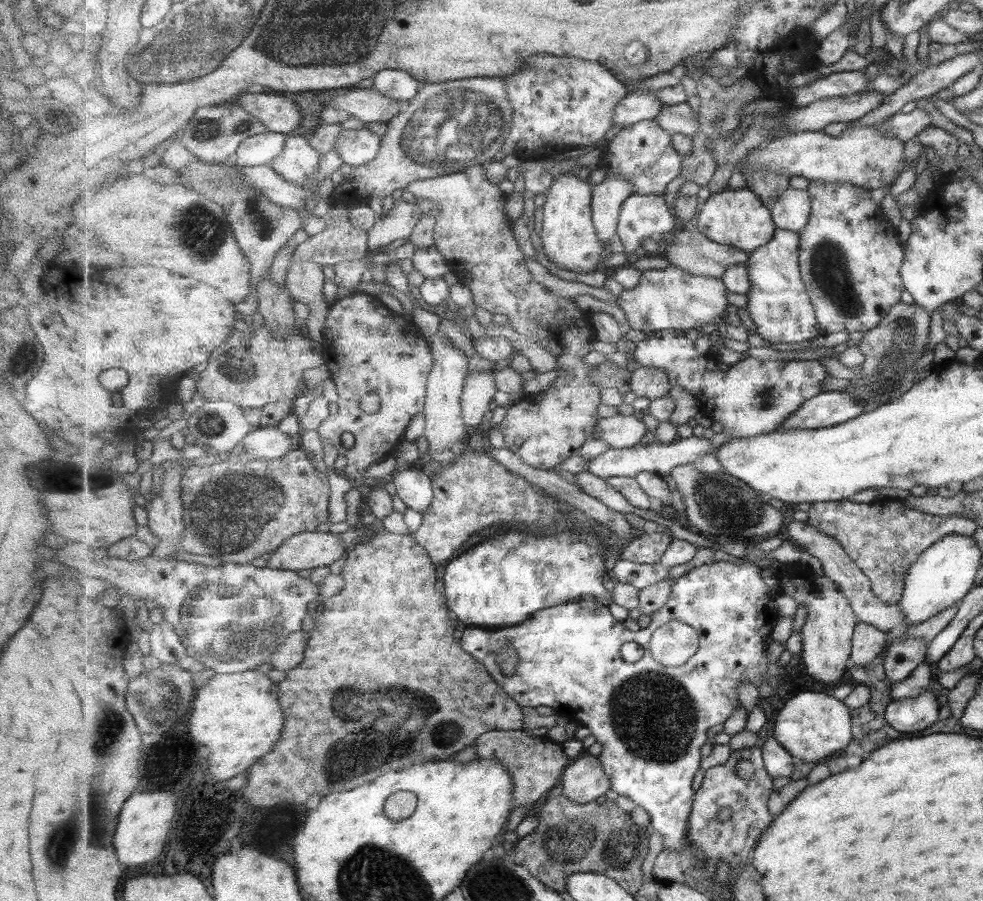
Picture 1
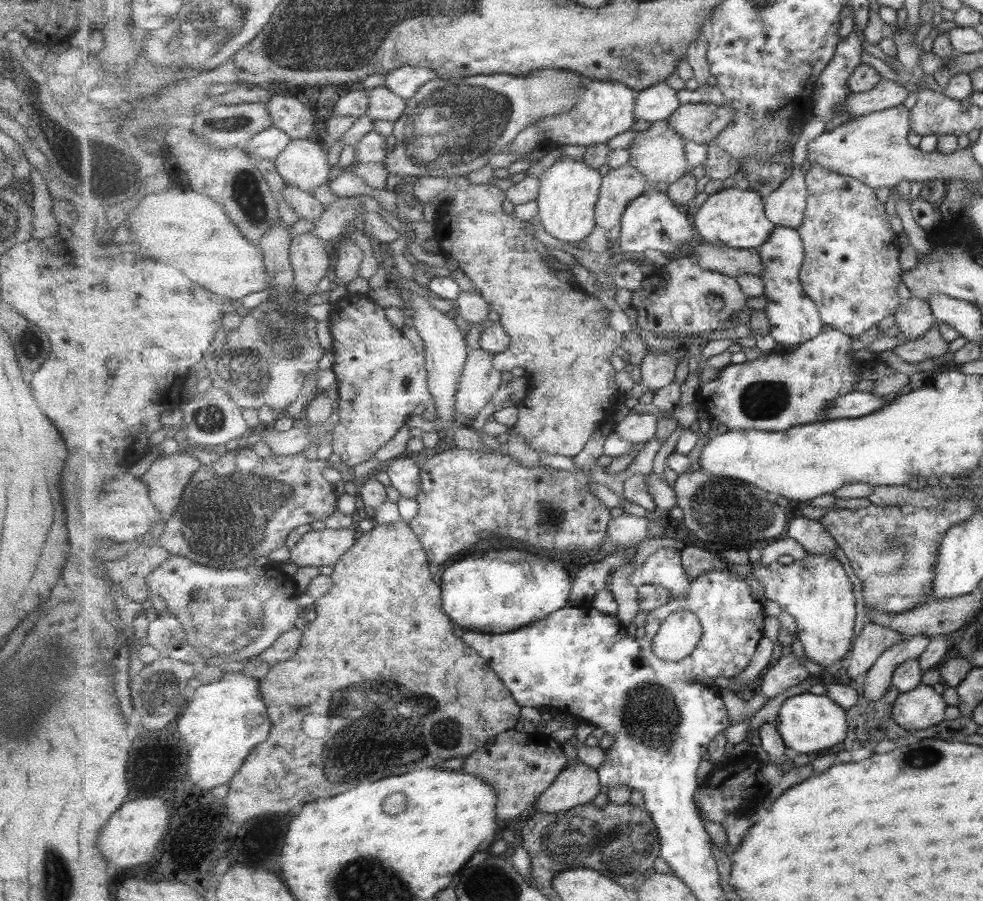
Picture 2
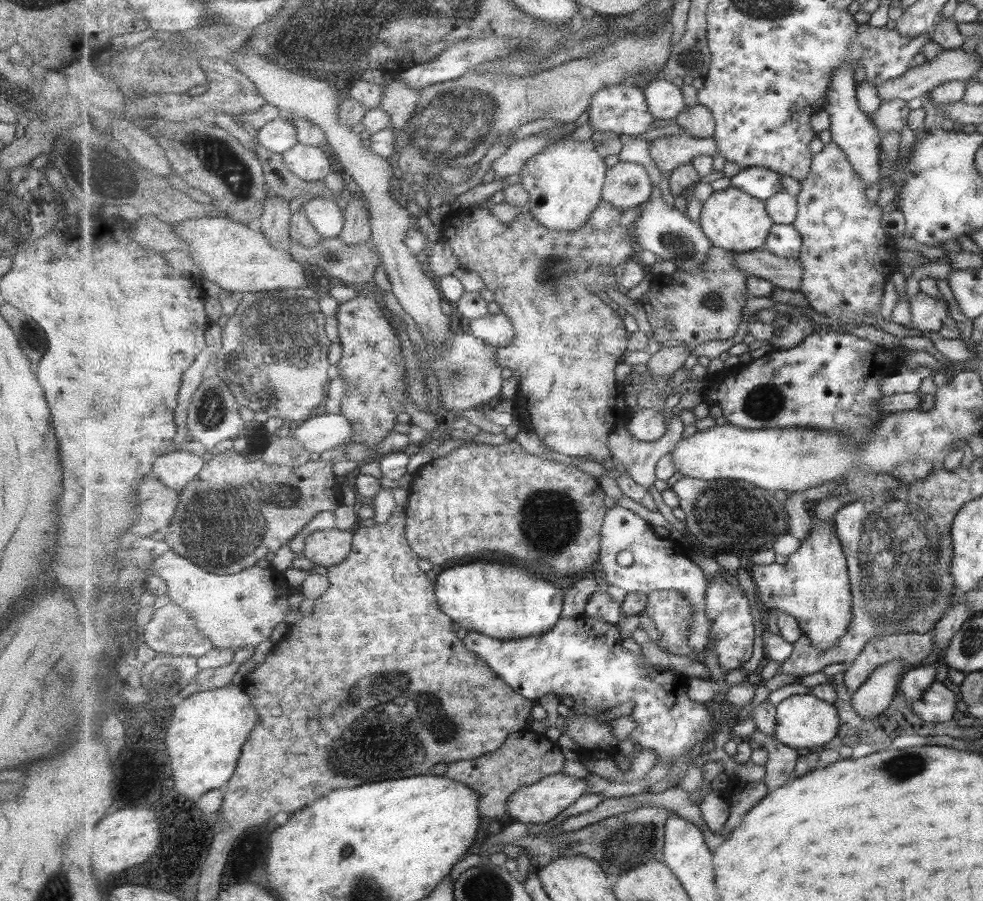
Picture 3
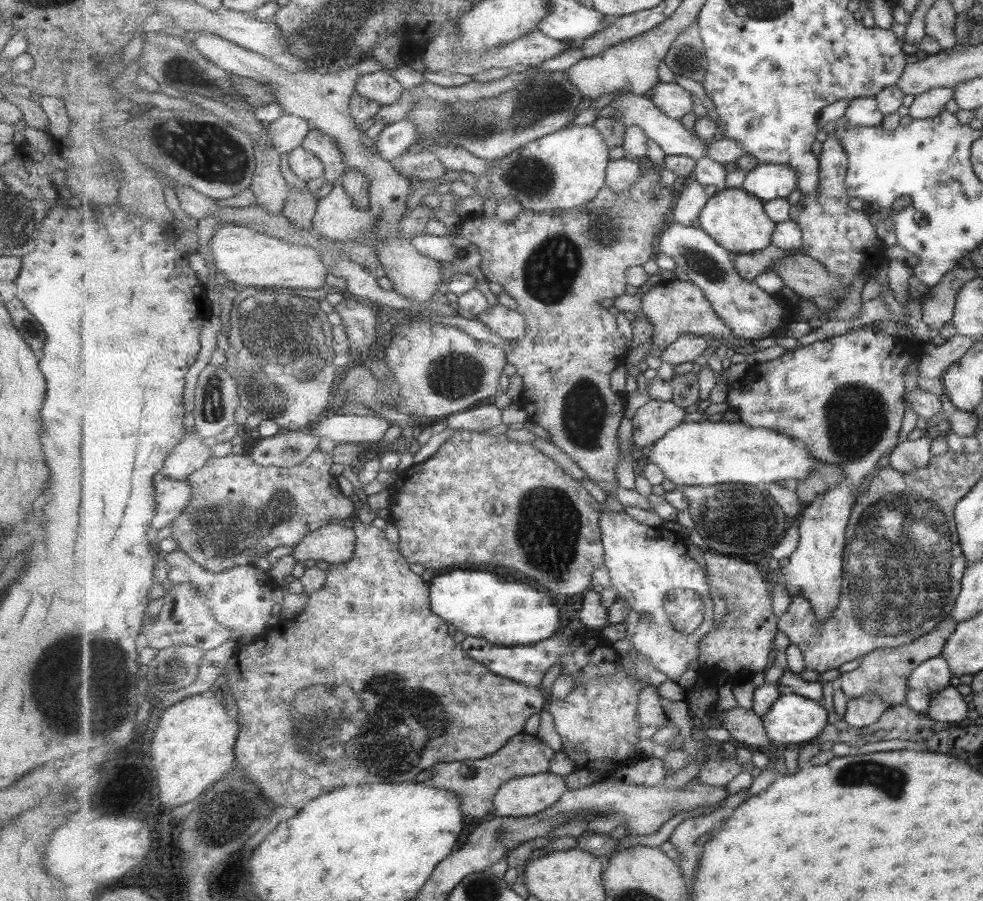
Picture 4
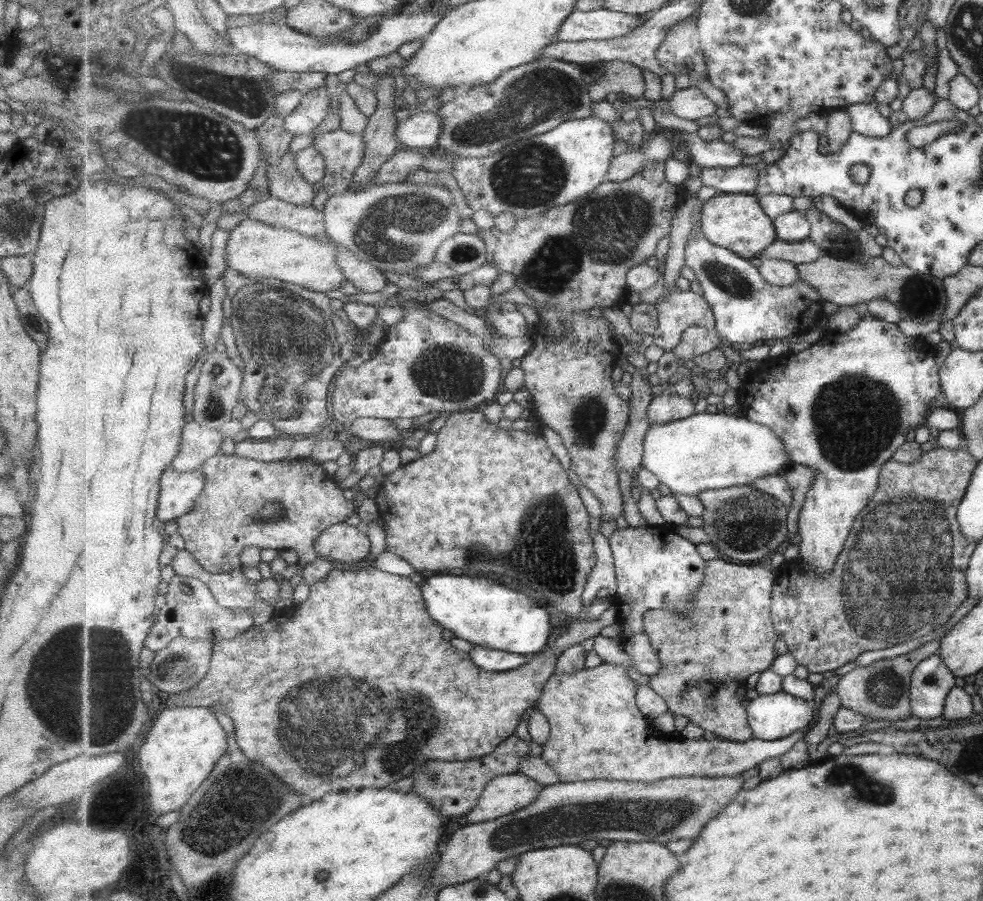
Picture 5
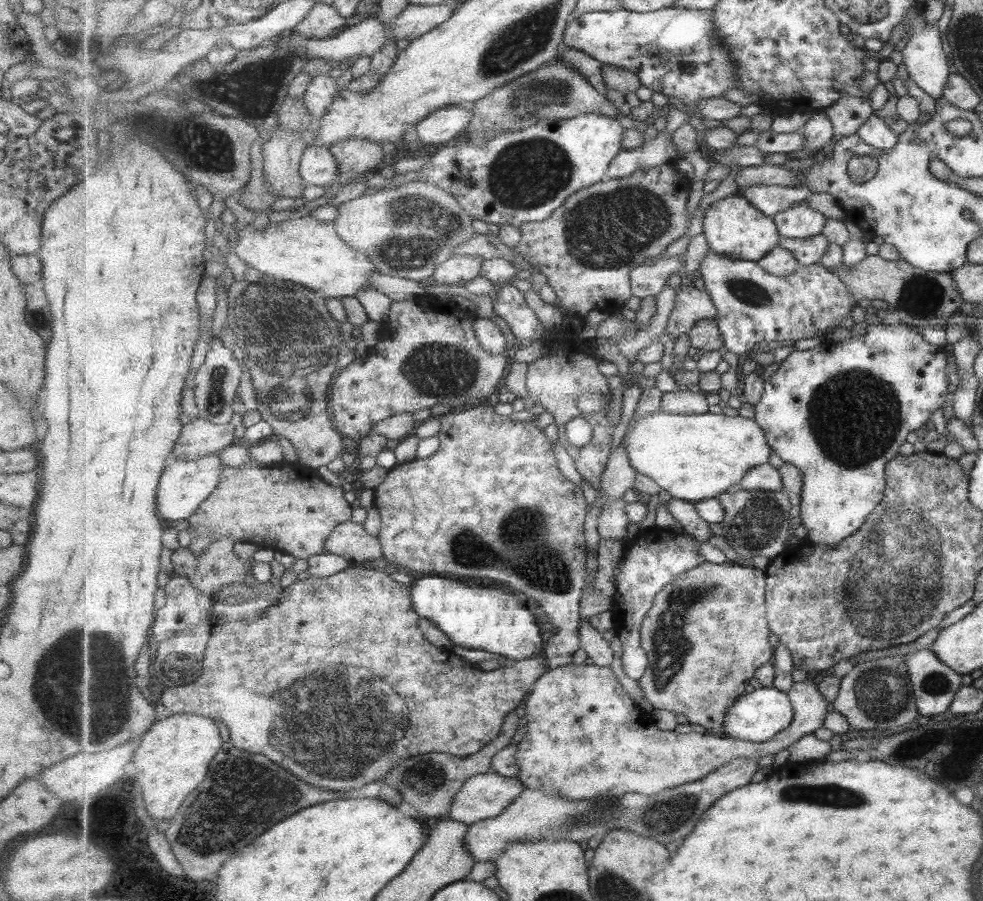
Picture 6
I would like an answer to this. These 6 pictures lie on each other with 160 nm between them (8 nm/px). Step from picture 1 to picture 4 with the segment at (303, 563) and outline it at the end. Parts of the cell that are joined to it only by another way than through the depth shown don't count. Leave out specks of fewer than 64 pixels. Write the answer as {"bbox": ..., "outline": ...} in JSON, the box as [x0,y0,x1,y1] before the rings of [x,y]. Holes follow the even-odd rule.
{"bbox":[293,524,357,566],"outline":[[[329,524],[309,534],[295,547],[293,556],[298,562],[321,560],[335,566],[353,560],[356,546],[357,534],[353,527]]]}

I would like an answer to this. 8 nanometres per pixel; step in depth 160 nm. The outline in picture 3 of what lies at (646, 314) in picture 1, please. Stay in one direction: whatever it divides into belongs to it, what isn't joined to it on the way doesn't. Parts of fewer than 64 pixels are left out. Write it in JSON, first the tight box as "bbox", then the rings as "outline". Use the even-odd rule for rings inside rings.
{"bbox":[641,246,750,348],"outline":[[[715,246],[710,248],[700,273],[689,273],[677,269],[672,275],[654,275],[651,278],[651,288],[643,295],[641,302],[645,312],[649,315],[649,322],[656,336],[655,340],[659,343],[669,342],[669,340],[683,341],[687,346],[695,348],[705,342],[734,338],[741,326],[747,297],[750,296],[748,278],[748,274],[736,267],[735,252]]]}

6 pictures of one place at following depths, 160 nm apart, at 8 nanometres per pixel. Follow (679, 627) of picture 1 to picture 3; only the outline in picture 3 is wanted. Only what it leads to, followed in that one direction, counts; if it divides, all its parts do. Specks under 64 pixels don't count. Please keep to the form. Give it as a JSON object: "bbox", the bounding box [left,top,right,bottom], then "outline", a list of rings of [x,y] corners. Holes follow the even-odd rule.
{"bbox":[600,504,712,655],"outline":[[[619,504],[608,509],[600,544],[603,557],[600,560],[600,569],[602,576],[609,584],[607,592],[612,600],[621,606],[625,603],[629,592],[643,594],[649,594],[651,590],[680,592],[693,605],[691,634],[688,636],[687,643],[698,655],[707,648],[712,627],[709,623],[707,606],[708,578],[703,574],[703,570],[690,560],[688,552],[679,542],[675,542],[669,537],[654,536],[653,527],[653,524],[649,524],[644,517]],[[626,550],[629,550],[634,557],[631,567],[621,564],[621,552]]]}

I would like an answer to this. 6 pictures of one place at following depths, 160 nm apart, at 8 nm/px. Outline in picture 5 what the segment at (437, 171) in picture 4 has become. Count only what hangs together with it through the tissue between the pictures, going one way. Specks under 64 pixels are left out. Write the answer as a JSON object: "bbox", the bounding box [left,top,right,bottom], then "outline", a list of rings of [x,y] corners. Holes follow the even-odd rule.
{"bbox":[374,149,425,184],"outline":[[[397,149],[396,154],[382,166],[374,184],[405,182],[413,172],[424,170],[423,166],[425,166],[425,156],[421,156],[415,149]]]}

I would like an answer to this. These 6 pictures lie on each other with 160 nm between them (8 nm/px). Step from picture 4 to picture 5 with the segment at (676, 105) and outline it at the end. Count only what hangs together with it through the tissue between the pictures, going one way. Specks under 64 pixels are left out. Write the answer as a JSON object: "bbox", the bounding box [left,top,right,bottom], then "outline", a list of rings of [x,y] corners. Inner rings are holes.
{"bbox":[668,87,718,121],"outline":[[[698,87],[677,90],[675,96],[669,98],[668,105],[674,115],[692,121],[714,116],[718,108]]]}

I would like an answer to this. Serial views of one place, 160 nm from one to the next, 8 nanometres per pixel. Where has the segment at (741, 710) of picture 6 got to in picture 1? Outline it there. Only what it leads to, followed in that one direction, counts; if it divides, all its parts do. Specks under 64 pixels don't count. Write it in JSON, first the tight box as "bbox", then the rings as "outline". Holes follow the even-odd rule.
{"bbox":[773,654,853,762],"outline":[[[802,654],[792,658],[789,666],[793,676],[788,684],[788,690],[799,690],[790,697],[779,710],[773,727],[773,734],[793,756],[804,762],[825,762],[837,753],[841,753],[853,740],[852,709],[843,700],[837,700],[831,695],[831,690],[837,686],[853,684],[853,678],[847,674],[837,684],[823,684],[811,678],[801,663]]]}

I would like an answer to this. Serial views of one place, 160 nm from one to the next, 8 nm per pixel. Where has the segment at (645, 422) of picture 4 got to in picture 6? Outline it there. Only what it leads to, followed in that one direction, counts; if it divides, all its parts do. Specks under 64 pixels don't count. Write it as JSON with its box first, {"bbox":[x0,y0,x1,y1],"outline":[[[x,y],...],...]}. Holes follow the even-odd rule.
{"bbox":[661,387,709,415],"outline":[[[680,387],[679,390],[664,393],[661,409],[665,412],[686,415],[709,413],[709,404],[705,395],[706,393]]]}

